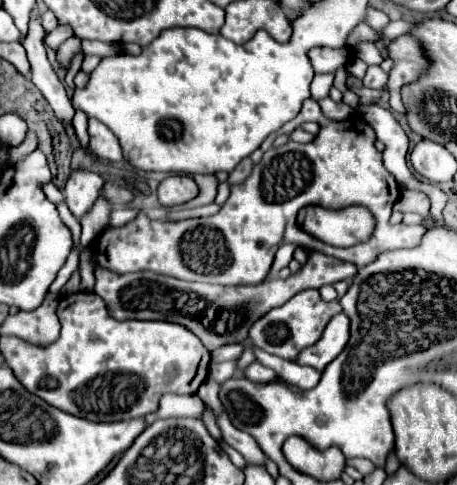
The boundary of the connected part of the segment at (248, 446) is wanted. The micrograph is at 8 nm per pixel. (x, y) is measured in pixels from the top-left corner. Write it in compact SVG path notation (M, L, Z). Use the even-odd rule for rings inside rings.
M226 412L218 418L218 426L220 426L222 434L224 434L224 442L230 444L232 448L236 448L236 450L246 458L248 464L262 464L262 466L266 464L266 456L264 456L264 452L258 448L256 440L254 440L250 434L240 432L238 428L234 428L234 426L230 424Z

